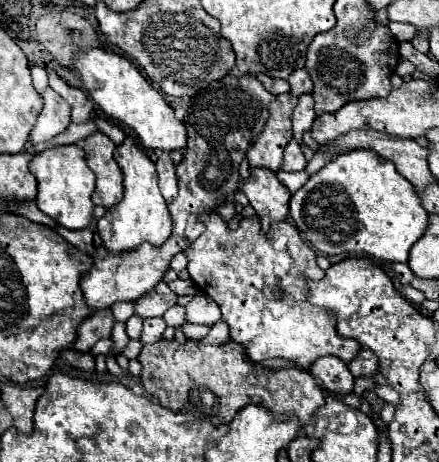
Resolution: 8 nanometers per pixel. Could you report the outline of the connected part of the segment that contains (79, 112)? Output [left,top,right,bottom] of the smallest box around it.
[50,72,92,122]

